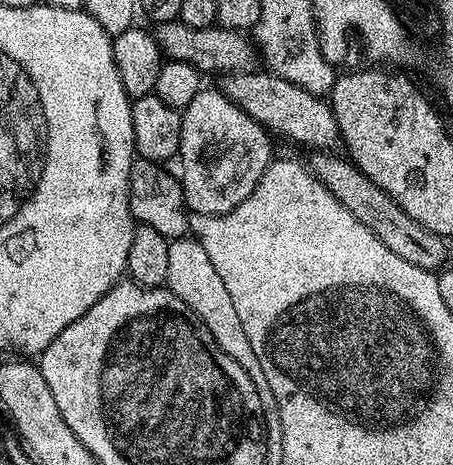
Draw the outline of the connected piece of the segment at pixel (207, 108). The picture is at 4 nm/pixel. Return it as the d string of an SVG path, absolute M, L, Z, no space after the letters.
M203 87L201 91L188 102L186 108L181 109L182 125L180 126L180 146L177 159L182 160L182 193L186 199L187 209L191 213L212 214L219 216L231 212L244 198L256 190L260 178L266 173L266 168L272 162L270 156L271 133L260 122L253 120L240 106L236 106L217 87Z

